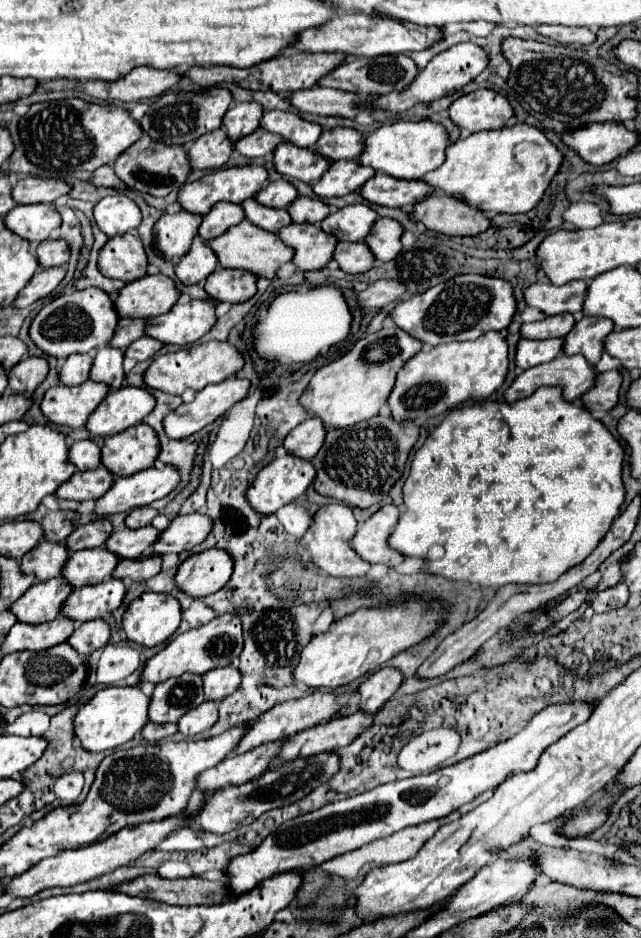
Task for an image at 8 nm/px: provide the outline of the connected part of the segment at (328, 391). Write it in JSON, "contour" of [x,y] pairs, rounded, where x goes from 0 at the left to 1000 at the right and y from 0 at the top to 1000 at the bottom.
{"contour":[[[602,348],[587,356],[562,360],[534,382],[502,390],[487,401],[474,420],[468,422],[468,433],[505,450],[509,458],[543,456],[555,450],[574,448],[590,441],[605,420],[612,418],[615,403],[621,394],[658,371],[658,367],[637,358],[621,348]]]}

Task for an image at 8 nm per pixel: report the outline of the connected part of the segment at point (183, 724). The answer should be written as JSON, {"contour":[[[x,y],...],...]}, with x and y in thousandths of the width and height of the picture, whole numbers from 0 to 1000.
{"contour":[[[315,748],[312,753],[306,753],[293,761],[287,761],[287,765],[281,765],[278,780],[287,785],[315,783],[334,774],[337,765],[340,765],[340,751],[337,748]]]}

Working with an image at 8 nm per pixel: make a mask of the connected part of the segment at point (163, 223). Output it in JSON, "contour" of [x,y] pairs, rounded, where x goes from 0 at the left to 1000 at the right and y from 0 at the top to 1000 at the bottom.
{"contour":[[[278,224],[275,228],[253,228],[253,232],[240,239],[240,264],[250,267],[253,275],[268,279],[284,275],[309,249],[309,241],[315,230],[293,228],[290,224]]]}

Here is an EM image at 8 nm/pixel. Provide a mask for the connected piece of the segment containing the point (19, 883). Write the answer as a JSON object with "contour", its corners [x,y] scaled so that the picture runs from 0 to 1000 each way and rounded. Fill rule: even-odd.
{"contour":[[[268,870],[268,872],[256,872],[250,876],[231,876],[231,878],[218,878],[218,881],[197,881],[193,885],[184,885],[181,889],[168,891],[159,898],[144,898],[144,900],[128,902],[122,906],[100,906],[90,913],[81,913],[81,915],[72,915],[72,917],[59,919],[56,923],[50,923],[37,932],[19,936],[9,942],[6,949],[9,949],[9,953],[16,953],[22,957],[50,957],[59,951],[66,951],[69,947],[119,945],[125,940],[137,940],[150,934],[178,930],[187,923],[200,923],[203,919],[209,919],[222,910],[240,906],[262,889],[268,889],[278,883],[287,883],[287,878],[290,878],[287,870]]]}

